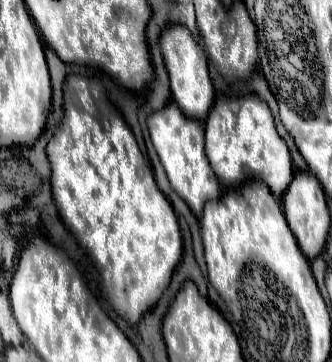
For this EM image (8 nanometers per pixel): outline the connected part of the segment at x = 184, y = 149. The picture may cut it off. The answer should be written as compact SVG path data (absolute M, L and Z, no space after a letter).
M169 102L165 108L155 110L147 116L147 128L151 142L157 150L157 156L167 172L167 178L173 190L187 202L193 214L199 218L205 202L219 196L219 182L213 174L209 160L205 156L205 130L203 122L197 118L187 118L175 102Z

